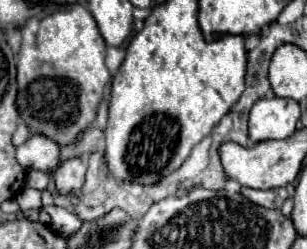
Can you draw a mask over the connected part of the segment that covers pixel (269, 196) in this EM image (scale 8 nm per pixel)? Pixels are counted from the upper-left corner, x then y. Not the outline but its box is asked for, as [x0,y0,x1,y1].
[241,187,289,209]

